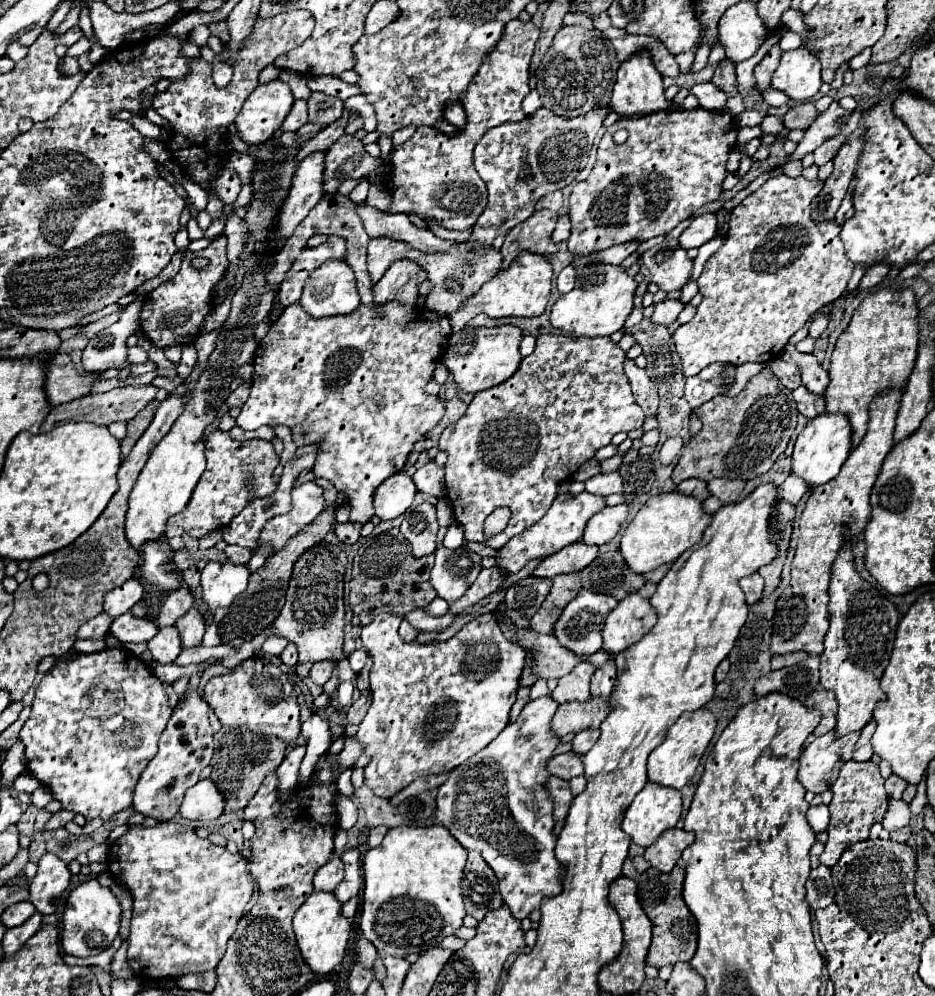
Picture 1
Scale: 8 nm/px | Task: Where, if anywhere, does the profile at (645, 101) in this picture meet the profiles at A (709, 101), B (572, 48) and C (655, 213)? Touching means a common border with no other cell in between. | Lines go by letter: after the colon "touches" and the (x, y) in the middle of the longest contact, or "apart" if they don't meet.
A: apart
B: touches (613, 84)
C: touches (655, 111)

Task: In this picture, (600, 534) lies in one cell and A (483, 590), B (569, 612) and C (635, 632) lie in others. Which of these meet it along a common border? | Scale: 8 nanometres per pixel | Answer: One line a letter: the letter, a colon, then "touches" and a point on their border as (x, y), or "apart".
A: apart
B: apart
C: apart

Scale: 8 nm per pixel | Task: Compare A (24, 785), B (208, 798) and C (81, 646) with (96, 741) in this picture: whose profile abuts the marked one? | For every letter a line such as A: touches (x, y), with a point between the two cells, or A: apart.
A: touches (36, 777)
B: apart
C: touches (92, 653)

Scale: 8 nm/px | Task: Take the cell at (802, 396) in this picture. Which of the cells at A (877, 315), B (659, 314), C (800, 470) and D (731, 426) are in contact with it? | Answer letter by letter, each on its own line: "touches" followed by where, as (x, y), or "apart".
A: touches (824, 402)
B: apart
C: touches (816, 417)
D: touches (794, 400)

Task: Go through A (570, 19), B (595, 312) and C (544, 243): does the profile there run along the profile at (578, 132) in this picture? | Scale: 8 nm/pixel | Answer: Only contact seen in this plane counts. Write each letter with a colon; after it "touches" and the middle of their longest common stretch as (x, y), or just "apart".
A: apart
B: apart
C: touches (520, 223)

